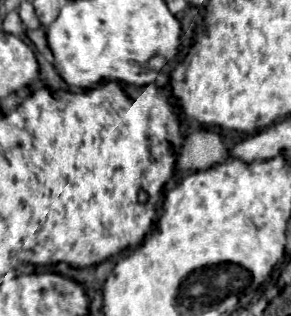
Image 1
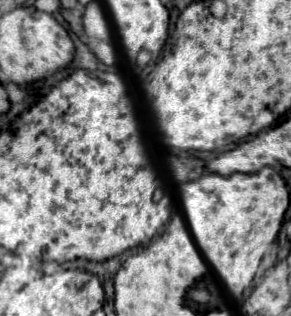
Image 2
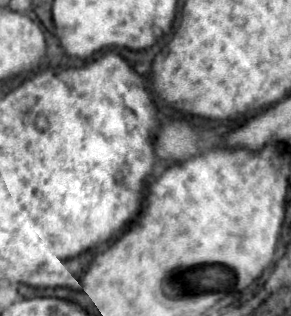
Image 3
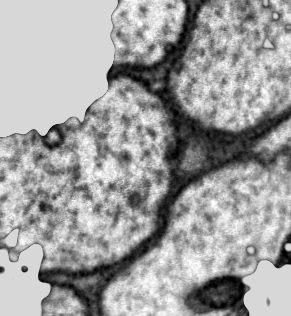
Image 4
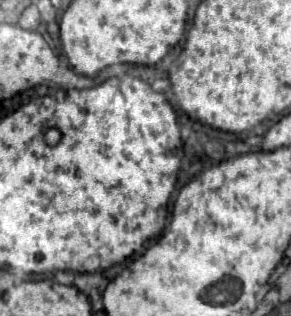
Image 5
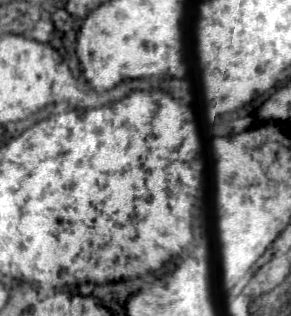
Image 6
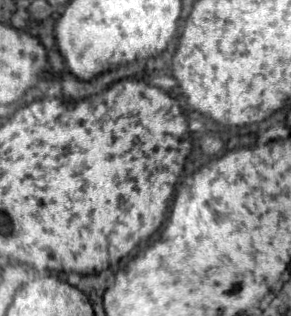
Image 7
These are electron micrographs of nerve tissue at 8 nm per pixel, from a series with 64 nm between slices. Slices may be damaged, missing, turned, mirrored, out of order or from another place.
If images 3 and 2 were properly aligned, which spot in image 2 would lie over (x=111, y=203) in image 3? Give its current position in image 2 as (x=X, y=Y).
(x=148, y=213)

